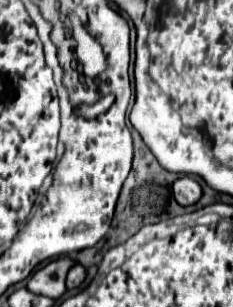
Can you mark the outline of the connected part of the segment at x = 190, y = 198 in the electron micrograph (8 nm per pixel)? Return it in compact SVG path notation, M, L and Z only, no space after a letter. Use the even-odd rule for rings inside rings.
M180 176L180 178L174 182L172 190L174 190L174 198L176 198L176 202L178 202L180 206L192 206L192 204L196 204L196 202L200 200L200 196L202 196L200 184L198 184L194 178L190 178L190 176Z

